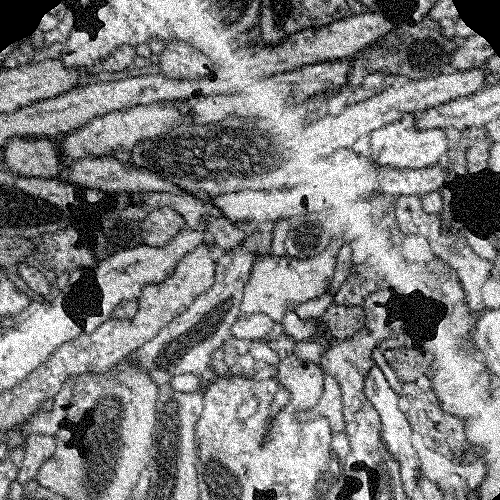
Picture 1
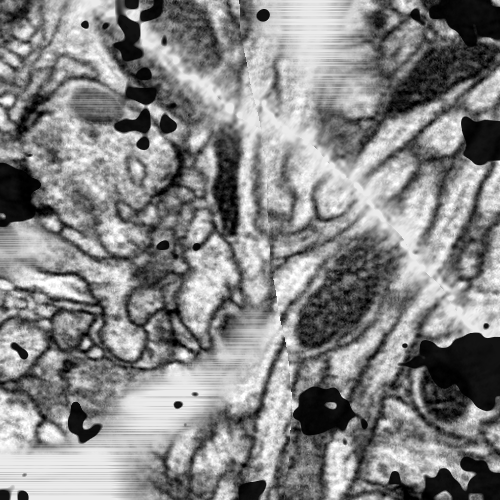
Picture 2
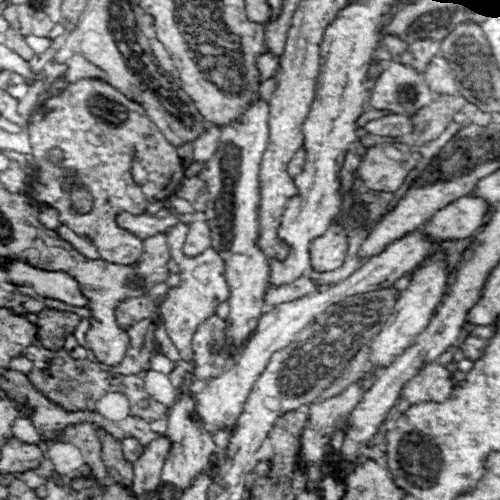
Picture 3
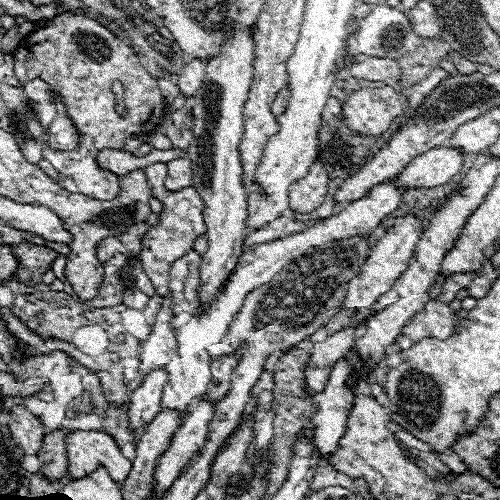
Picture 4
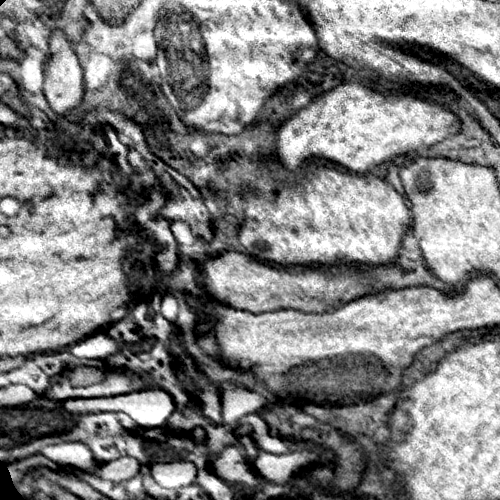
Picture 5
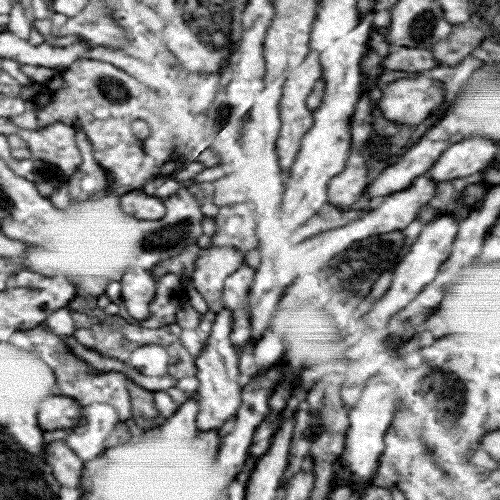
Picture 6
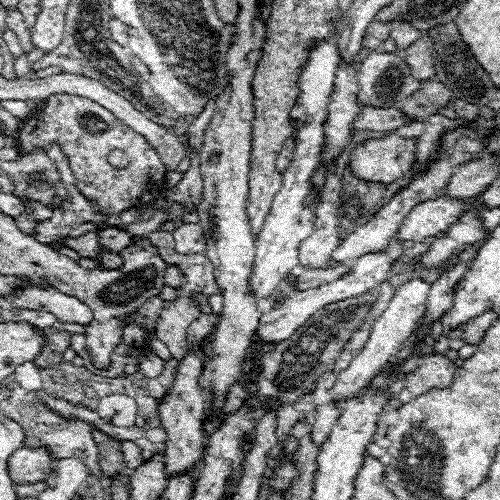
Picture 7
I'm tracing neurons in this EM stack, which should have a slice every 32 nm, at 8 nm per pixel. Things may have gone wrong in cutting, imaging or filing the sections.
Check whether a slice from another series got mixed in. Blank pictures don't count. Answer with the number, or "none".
5

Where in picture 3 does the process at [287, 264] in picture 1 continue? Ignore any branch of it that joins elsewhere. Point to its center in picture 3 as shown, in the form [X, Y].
[203, 287]

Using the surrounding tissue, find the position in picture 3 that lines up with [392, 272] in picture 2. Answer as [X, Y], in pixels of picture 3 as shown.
[378, 333]

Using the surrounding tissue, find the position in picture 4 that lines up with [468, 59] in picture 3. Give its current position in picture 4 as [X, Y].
[453, 5]

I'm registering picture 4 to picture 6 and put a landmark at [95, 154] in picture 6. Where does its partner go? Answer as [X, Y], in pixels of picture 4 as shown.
[73, 110]

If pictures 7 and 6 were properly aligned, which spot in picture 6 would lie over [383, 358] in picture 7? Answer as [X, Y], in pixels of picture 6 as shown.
[408, 299]

